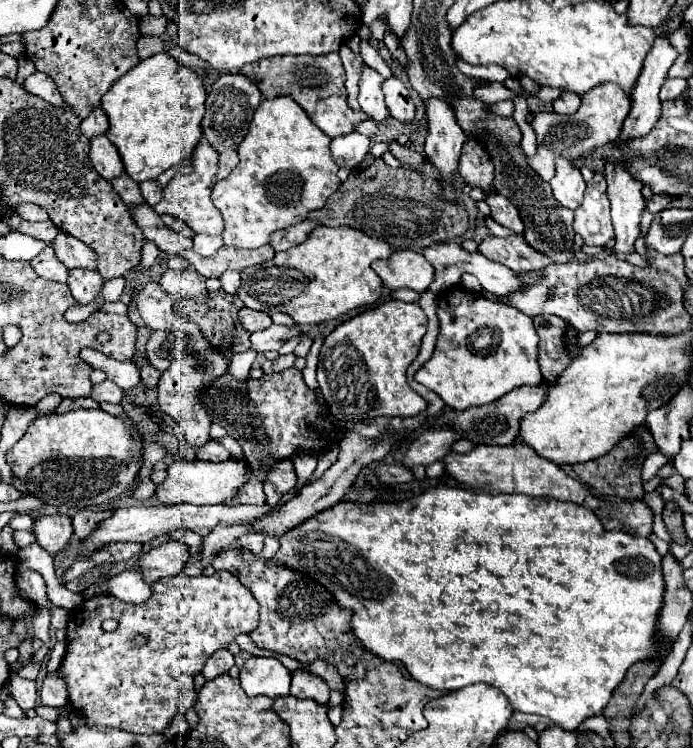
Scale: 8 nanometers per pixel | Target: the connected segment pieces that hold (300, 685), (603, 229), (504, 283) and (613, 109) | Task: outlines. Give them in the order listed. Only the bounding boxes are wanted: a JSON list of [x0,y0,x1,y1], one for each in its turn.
[[291,671,329,705],[573,175,613,247],[423,243,523,295],[527,83,631,181]]

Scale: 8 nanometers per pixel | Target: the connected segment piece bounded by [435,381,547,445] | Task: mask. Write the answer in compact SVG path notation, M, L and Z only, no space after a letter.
M539 383L535 387L519 387L511 391L511 395L505 395L503 399L497 399L495 403L487 403L483 407L467 409L467 411L447 411L443 417L435 419L435 423L459 423L463 427L465 439L471 439L475 443L485 445L511 445L519 433L519 421L523 415L537 411L547 399L547 383Z

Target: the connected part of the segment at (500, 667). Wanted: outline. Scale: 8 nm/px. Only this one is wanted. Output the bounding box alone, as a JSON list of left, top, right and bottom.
[269,487,663,729]

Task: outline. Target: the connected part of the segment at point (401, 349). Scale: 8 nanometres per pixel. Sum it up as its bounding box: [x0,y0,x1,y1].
[317,301,427,421]

